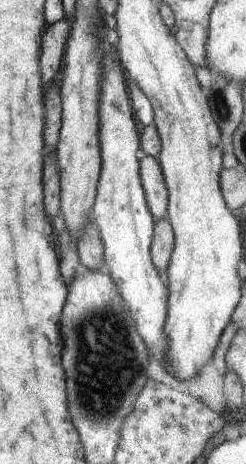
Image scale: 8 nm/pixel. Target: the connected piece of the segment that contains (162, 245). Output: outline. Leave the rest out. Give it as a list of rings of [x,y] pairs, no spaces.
[[[165,218],[162,221],[155,221],[153,230],[153,241],[151,255],[158,273],[162,278],[167,278],[167,268],[174,250],[175,236],[170,221]]]

